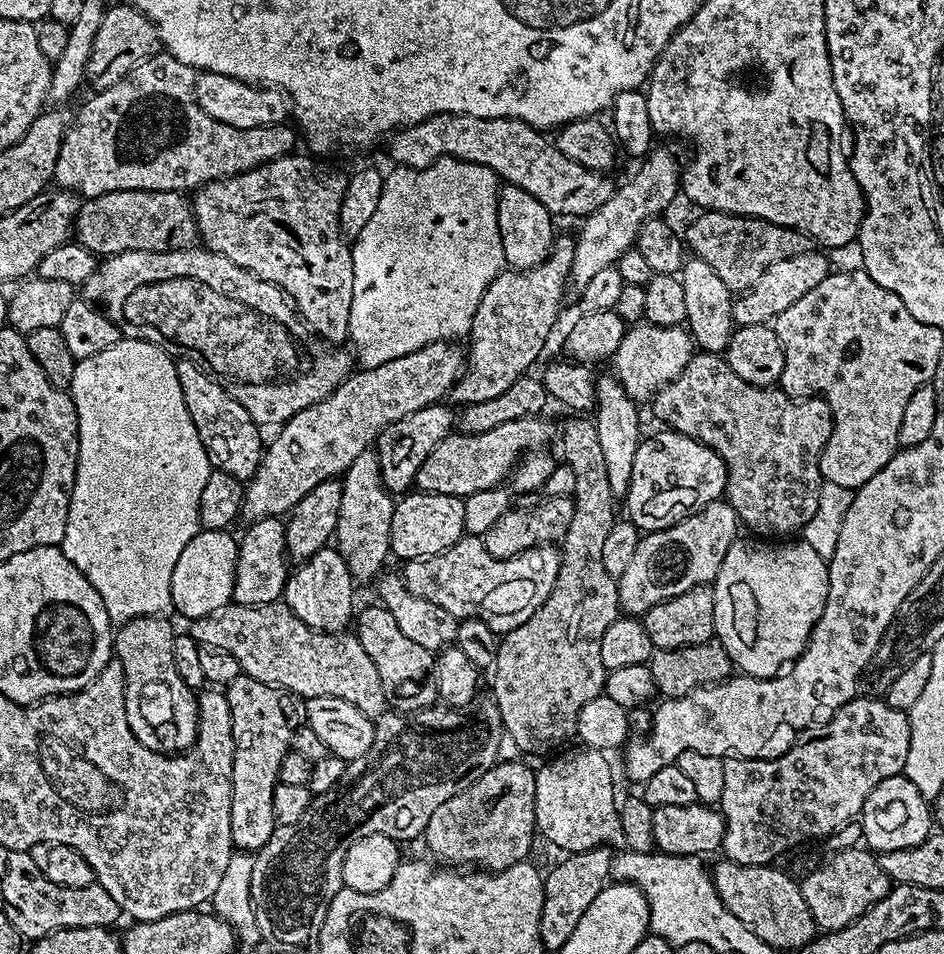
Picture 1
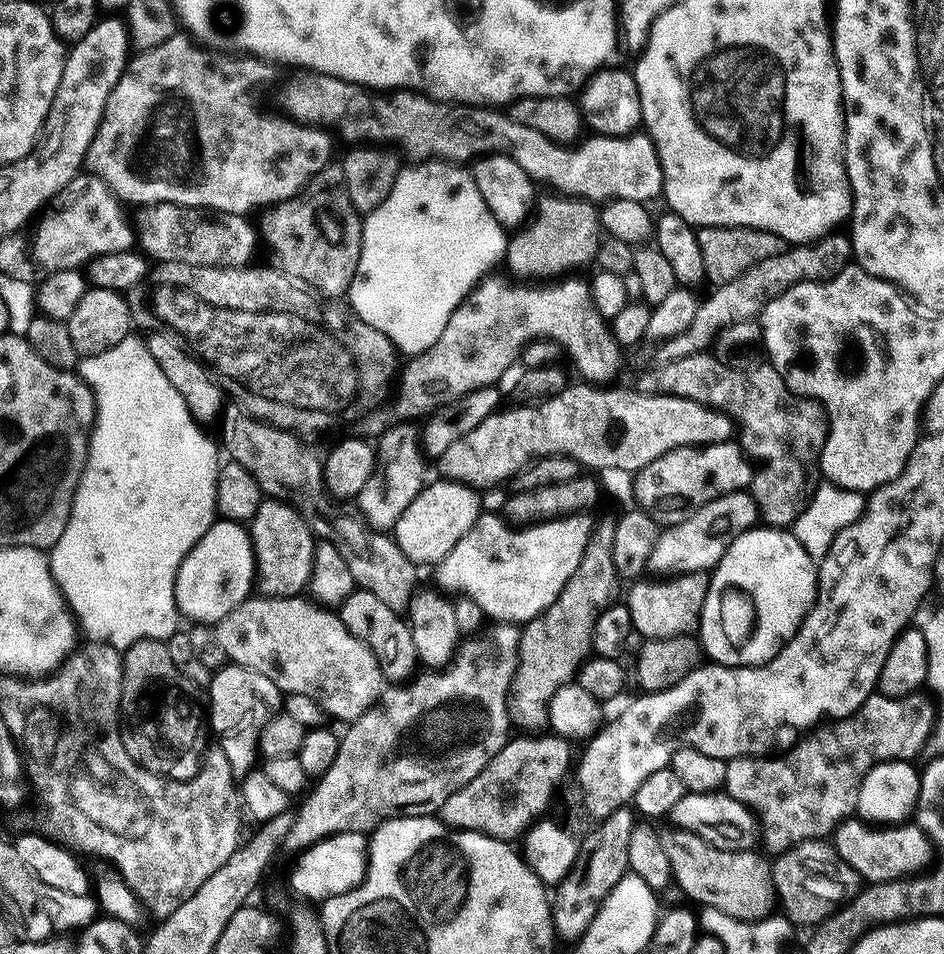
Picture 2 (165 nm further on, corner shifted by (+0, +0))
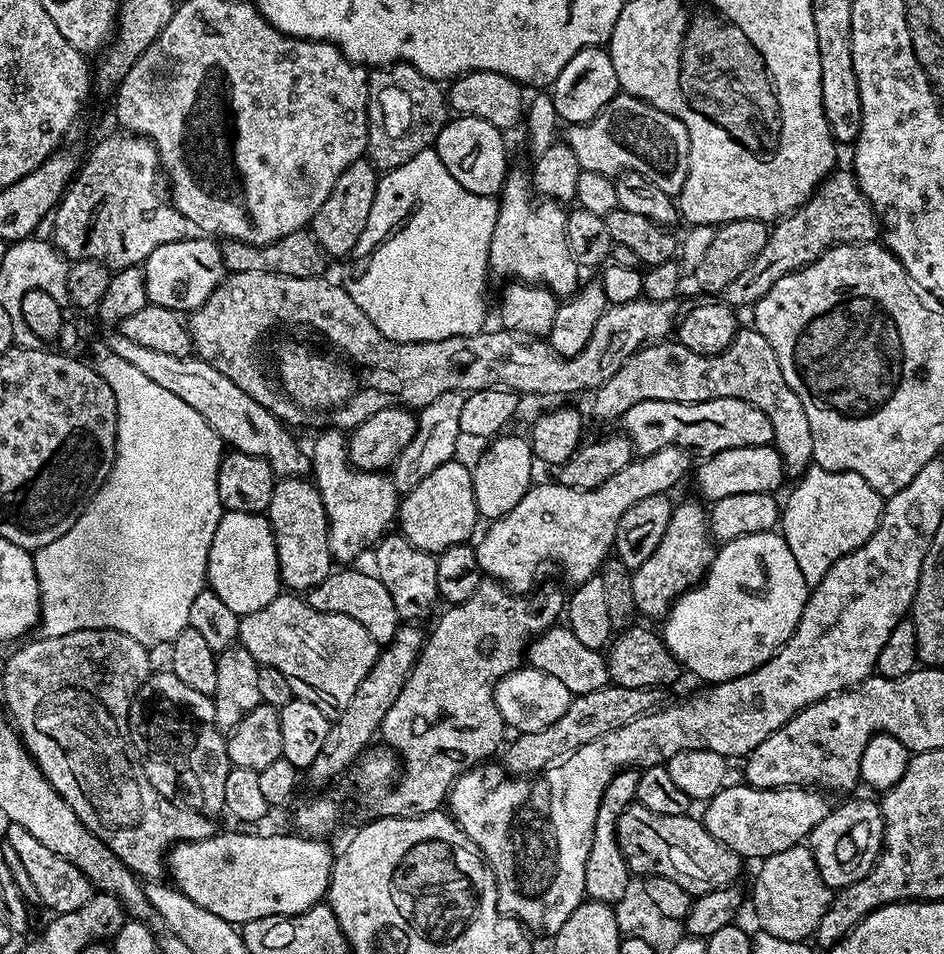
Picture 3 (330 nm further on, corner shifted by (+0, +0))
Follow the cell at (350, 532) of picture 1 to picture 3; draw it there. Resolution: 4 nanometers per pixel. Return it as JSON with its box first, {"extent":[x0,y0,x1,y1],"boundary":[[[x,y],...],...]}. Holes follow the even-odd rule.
{"extent":[390,392,464,494],"boundary":[[[447,392],[419,409],[414,438],[410,438],[410,442],[396,455],[396,462],[390,469],[397,493],[406,494],[414,490],[414,486],[418,486],[418,482],[422,482],[422,478],[426,478],[430,470],[443,468],[445,462],[457,455],[456,443],[462,440],[458,417],[462,414],[463,401],[464,396],[461,393]]]}

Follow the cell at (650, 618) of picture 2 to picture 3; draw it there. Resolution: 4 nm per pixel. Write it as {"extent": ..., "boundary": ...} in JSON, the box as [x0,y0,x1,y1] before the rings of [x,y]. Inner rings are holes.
{"extent":[631,500,718,617],"boundary":[[[684,500],[681,504],[679,501],[673,507],[669,525],[658,548],[631,573],[632,604],[644,616],[667,617],[672,605],[708,575],[718,548],[708,531],[705,505],[696,500]]]}

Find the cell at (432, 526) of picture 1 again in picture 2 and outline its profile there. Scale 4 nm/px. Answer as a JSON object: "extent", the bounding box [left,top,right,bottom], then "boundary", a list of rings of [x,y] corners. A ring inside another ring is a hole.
{"extent":[394,478,478,566],"boundary":[[[442,478],[438,482],[425,483],[418,498],[406,506],[406,511],[398,518],[394,529],[394,539],[402,554],[406,554],[406,558],[410,558],[417,566],[439,564],[442,557],[458,546],[458,538],[462,538],[462,534],[472,528],[478,515],[475,491],[469,490],[465,484],[455,484],[452,480]]]}

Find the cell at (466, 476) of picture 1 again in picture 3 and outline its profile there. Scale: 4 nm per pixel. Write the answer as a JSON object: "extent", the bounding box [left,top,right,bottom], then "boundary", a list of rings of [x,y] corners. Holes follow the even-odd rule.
{"extent":[622,398,772,457],"boundary":[[[714,398],[713,400],[692,400],[683,404],[677,400],[670,402],[658,402],[651,400],[650,402],[638,402],[638,406],[630,406],[630,410],[626,410],[626,414],[622,417],[623,435],[632,441],[632,447],[640,456],[649,456],[663,448],[683,448],[691,450],[693,453],[704,452],[705,457],[718,454],[722,450],[734,450],[742,446],[762,446],[763,444],[772,444],[772,423],[770,418],[766,418],[766,414],[762,414],[762,410],[758,410],[758,406],[754,406],[745,400],[738,398]]]}

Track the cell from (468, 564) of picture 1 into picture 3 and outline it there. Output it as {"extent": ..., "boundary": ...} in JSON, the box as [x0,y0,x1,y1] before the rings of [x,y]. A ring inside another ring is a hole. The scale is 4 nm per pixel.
{"extent":[474,448,690,594],"boundary":[[[663,448],[658,450],[654,454],[649,456],[640,456],[639,458],[633,459],[631,464],[627,464],[622,470],[618,470],[618,474],[614,474],[614,478],[606,478],[606,482],[602,482],[602,486],[598,486],[592,492],[580,492],[577,488],[571,488],[570,486],[562,486],[559,482],[552,482],[552,484],[540,484],[537,486],[532,486],[529,488],[528,492],[525,494],[521,501],[518,502],[516,506],[505,516],[493,519],[488,529],[484,532],[484,537],[480,541],[475,541],[474,547],[476,550],[476,557],[478,558],[478,566],[480,567],[481,573],[485,577],[491,578],[496,581],[497,584],[504,585],[509,592],[513,594],[527,594],[537,587],[538,579],[536,580],[536,575],[540,572],[540,567],[543,564],[557,564],[558,567],[564,571],[564,576],[569,580],[569,585],[575,586],[586,582],[587,580],[593,579],[597,575],[596,572],[600,568],[600,563],[607,558],[608,554],[613,551],[613,544],[615,542],[615,530],[618,528],[619,519],[622,518],[622,514],[626,514],[626,510],[630,510],[630,506],[634,506],[634,502],[642,502],[642,498],[650,498],[651,496],[662,496],[671,493],[672,487],[683,478],[684,475],[689,475],[690,464],[688,468],[688,456],[689,453],[683,448]]]}

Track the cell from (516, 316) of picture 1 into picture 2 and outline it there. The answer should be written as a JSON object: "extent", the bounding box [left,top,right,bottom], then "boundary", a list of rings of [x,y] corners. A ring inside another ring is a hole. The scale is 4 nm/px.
{"extent":[506,195,602,278],"boundary":[[[541,195],[535,201],[530,219],[508,241],[506,265],[517,272],[514,273],[517,277],[554,278],[569,273],[566,271],[570,268],[591,265],[595,261],[596,250],[602,239],[597,205],[580,196],[550,195],[554,196]]]}

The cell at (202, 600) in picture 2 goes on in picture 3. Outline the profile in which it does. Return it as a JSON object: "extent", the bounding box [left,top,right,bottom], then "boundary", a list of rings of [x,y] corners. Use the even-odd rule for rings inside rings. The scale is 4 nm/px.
{"extent":[206,511,281,617],"boundary":[[[241,511],[221,513],[218,530],[214,530],[214,542],[210,542],[206,584],[239,617],[270,606],[270,602],[281,595],[278,554],[267,515]]]}

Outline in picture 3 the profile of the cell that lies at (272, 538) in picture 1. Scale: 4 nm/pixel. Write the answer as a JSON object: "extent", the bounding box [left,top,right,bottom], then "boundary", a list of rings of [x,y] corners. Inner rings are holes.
{"extent":[266,478,334,594],"boundary":[[[280,478],[273,483],[270,506],[266,513],[278,554],[280,582],[296,594],[307,594],[334,570],[328,541],[328,519],[320,491],[308,478]]]}

